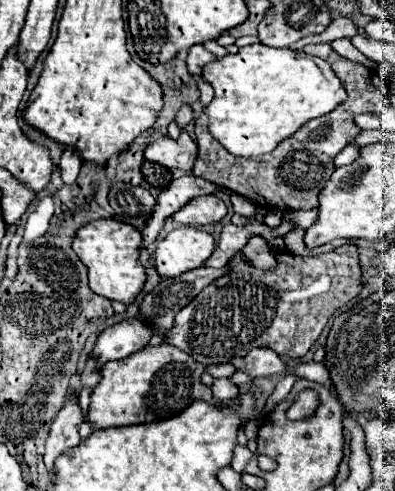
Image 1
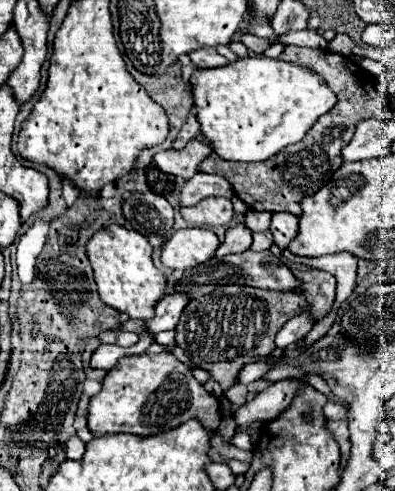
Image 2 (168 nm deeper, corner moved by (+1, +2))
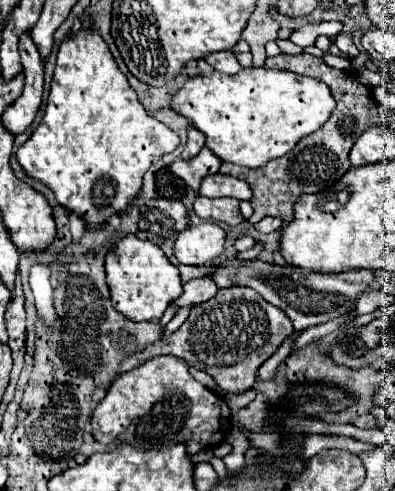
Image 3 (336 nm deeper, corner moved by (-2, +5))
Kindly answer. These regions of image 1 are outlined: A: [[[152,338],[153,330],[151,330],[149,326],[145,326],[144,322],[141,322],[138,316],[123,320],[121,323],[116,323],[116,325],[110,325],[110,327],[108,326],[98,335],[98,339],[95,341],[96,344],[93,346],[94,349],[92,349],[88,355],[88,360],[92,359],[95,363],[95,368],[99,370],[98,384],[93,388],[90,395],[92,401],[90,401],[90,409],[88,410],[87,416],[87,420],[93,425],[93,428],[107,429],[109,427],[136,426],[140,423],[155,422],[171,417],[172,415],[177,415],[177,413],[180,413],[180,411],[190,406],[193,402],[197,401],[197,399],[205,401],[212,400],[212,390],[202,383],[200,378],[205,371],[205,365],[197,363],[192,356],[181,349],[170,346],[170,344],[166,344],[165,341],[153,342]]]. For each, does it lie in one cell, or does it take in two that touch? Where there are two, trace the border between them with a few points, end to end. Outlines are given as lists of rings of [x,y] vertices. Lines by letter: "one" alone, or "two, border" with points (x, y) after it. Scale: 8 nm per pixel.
A: two, border (152, 342), (140, 347), (124, 358), (106, 361), (98, 369)

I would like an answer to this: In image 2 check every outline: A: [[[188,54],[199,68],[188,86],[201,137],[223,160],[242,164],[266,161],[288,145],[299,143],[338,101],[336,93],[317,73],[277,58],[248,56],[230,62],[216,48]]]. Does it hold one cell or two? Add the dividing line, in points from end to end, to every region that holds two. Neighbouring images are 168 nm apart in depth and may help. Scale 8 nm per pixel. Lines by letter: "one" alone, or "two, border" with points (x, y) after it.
A: two, border (229, 63), (213, 68), (199, 68)

